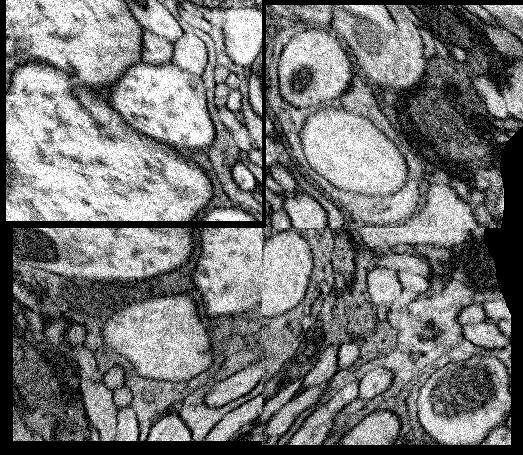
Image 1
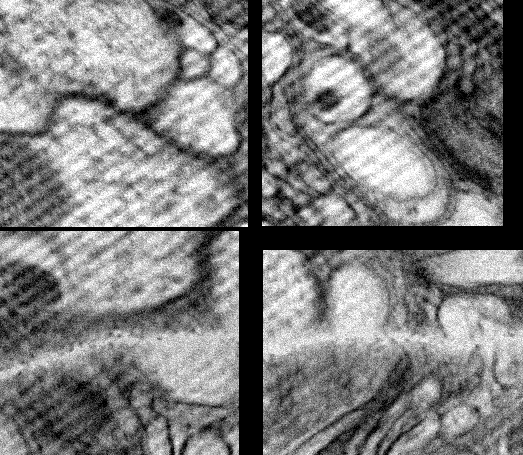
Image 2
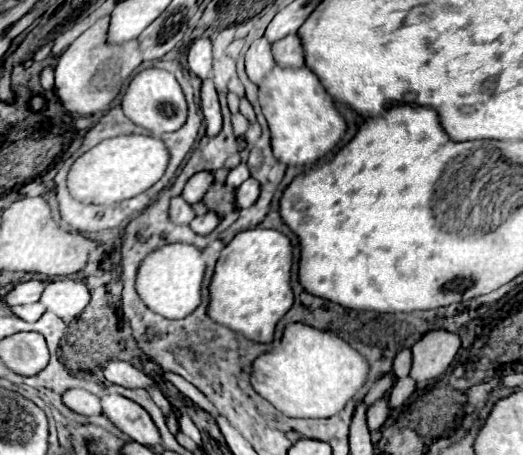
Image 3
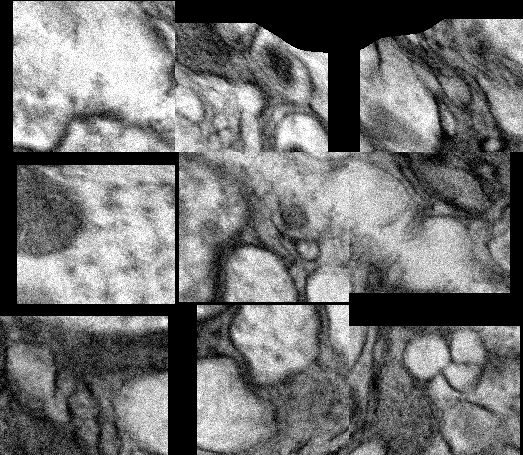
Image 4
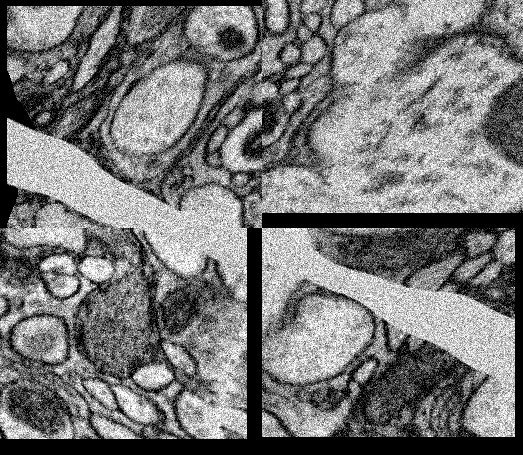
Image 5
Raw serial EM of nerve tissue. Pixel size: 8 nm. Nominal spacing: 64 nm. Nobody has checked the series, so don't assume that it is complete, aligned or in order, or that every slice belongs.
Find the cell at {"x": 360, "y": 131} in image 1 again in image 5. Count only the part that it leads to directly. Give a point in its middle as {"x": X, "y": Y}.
{"x": 159, "y": 111}

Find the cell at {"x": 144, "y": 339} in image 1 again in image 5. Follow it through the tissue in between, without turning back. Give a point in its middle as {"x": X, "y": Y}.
{"x": 329, "y": 332}

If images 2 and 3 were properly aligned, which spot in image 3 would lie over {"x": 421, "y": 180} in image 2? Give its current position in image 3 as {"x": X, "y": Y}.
{"x": 88, "y": 186}

